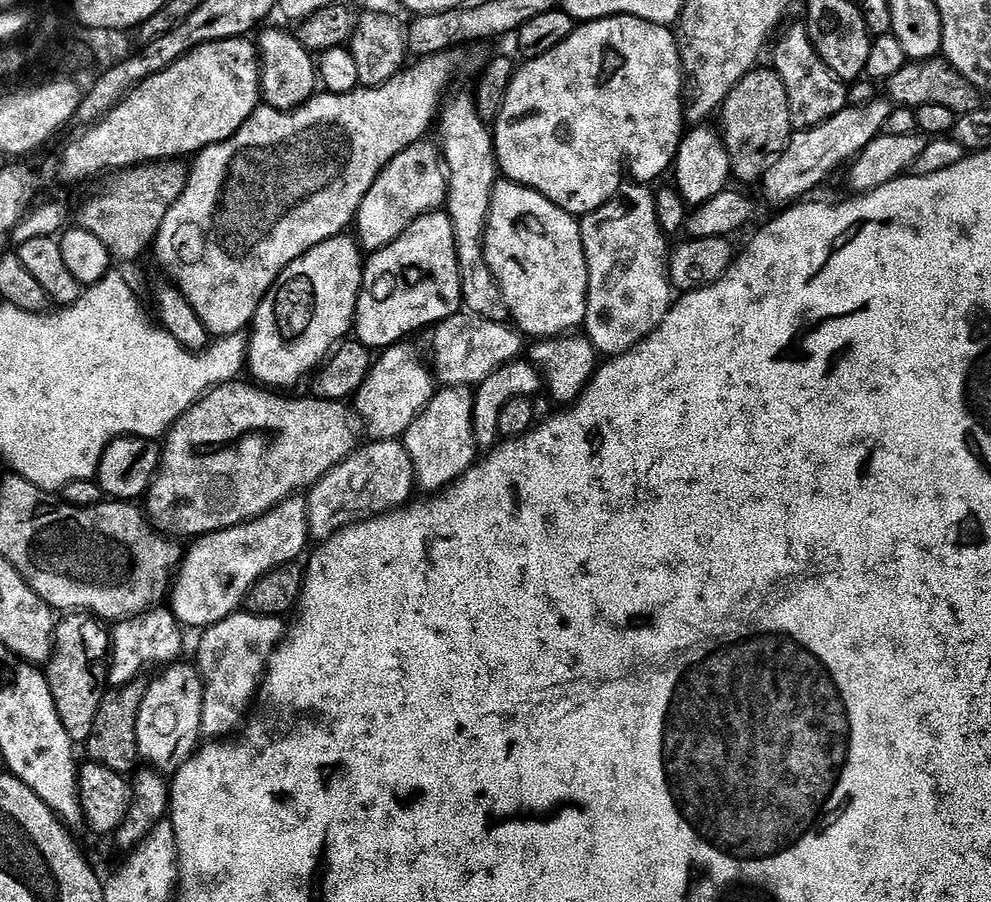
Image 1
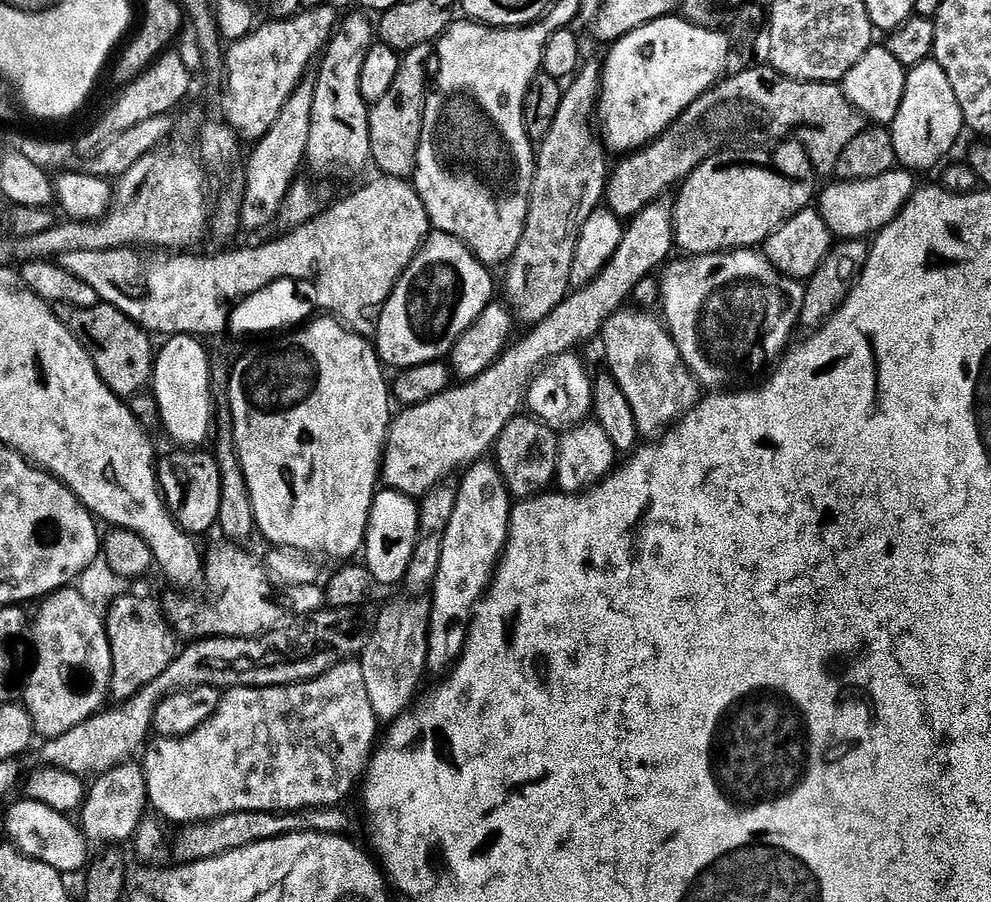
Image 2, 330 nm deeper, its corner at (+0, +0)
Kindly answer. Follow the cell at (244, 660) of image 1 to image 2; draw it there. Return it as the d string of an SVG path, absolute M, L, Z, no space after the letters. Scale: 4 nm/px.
M359 659L347 660L342 662L338 666L334 666L326 674L322 674L318 678L313 680L305 680L302 684L283 684L282 686L270 686L269 688L230 688L227 689L221 695L220 705L218 710L215 712L209 720L202 722L202 726L198 726L198 730L194 730L188 736L177 736L175 738L156 738L147 745L146 751L143 753L144 760L142 759L142 767L144 770L144 777L146 778L146 784L148 786L148 803L153 809L157 808L161 812L159 815L163 817L165 821L173 820L176 826L183 826L185 824L199 824L202 820L217 820L220 816L226 814L234 814L235 812L245 812L246 810L254 810L255 812L301 812L303 808L335 808L345 803L344 799L351 794L352 791L357 791L358 785L364 779L364 773L368 770L368 762L372 759L374 751L374 745L378 740L378 732L376 736L376 727L378 727L378 721L374 710L370 706L369 691L366 690L365 675L362 674L362 666L360 665Z

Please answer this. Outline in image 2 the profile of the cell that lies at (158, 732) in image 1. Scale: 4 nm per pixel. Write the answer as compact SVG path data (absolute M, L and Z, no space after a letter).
M125 762L109 772L99 773L91 781L83 807L78 812L78 823L93 845L123 845L124 840L128 842L135 837L149 808L143 767L136 762Z

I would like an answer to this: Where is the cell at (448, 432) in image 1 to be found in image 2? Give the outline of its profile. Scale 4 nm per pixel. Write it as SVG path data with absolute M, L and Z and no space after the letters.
M413 599L409 606L388 606L377 613L371 640L358 658L369 691L370 706L377 721L391 722L413 707L418 686L426 676L429 650L431 603Z

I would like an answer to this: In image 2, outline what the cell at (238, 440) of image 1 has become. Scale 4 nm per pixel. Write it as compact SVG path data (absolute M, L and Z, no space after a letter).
M657 202L651 204L642 210L637 216L631 217L627 221L626 227L624 228L624 237L618 242L618 250L614 250L614 254L608 260L608 265L594 277L590 283L583 286L577 287L575 290L569 291L568 296L558 305L553 312L550 313L546 318L542 318L542 322L531 325L527 329L528 332L520 341L517 339L515 342L509 343L508 347L505 348L504 352L500 356L500 359L496 361L495 364L489 366L486 371L481 376L475 376L472 380L461 383L459 386L453 386L447 388L442 394L438 394L438 398L430 398L430 402L422 402L418 406L413 408L404 408L403 411L393 419L392 428L388 432L388 445L384 448L384 463L382 465L382 480L385 485L391 491L402 492L405 496L410 496L413 498L420 498L424 496L425 493L431 491L433 487L440 484L441 482L447 481L449 479L451 472L459 473L461 470L467 469L469 466L476 463L477 460L483 460L495 449L496 440L502 434L502 430L511 422L513 418L525 407L525 400L528 396L528 388L531 386L534 377L547 365L549 362L559 361L561 356L567 356L579 344L584 344L587 340L592 340L601 335L604 331L604 324L611 318L614 313L620 311L621 308L625 307L629 303L628 300L632 296L632 291L651 274L652 271L657 268L657 270L663 269L665 267L666 261L673 255L674 252L674 237L672 235L672 209L673 205L668 202Z

